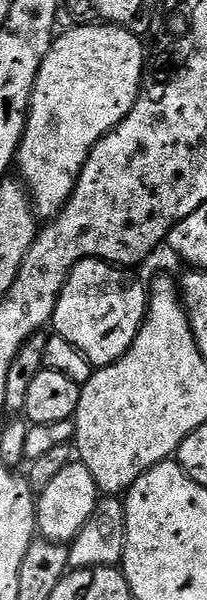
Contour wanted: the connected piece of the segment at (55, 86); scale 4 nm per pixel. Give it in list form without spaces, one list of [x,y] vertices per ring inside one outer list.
[[[113,23],[75,26],[79,27],[64,35],[62,32],[56,38],[45,61],[41,61],[41,69],[33,85],[31,108],[27,111],[27,128],[23,140],[19,142],[17,175],[31,196],[36,216],[43,221],[55,219],[61,213],[77,185],[93,145],[97,145],[101,137],[108,135],[131,112],[141,94],[139,86],[143,83],[143,43],[136,32]]]

